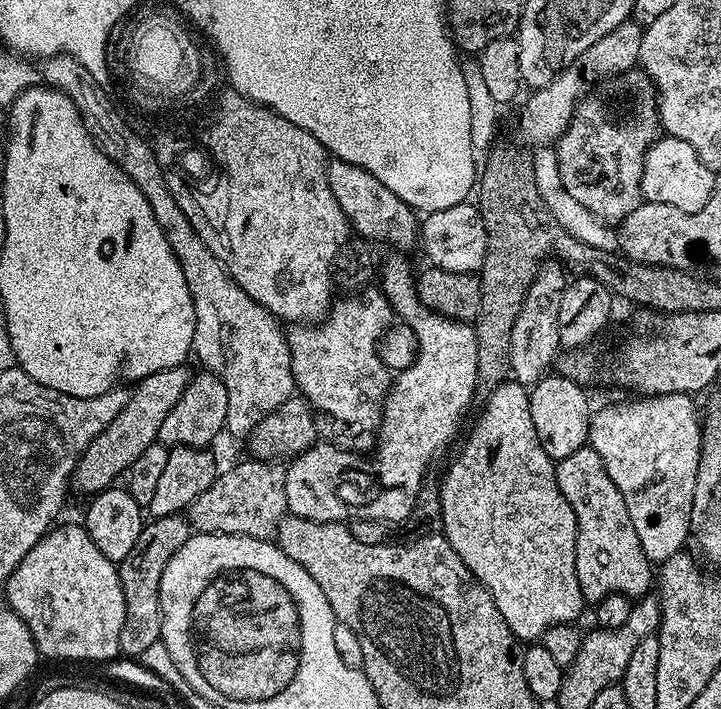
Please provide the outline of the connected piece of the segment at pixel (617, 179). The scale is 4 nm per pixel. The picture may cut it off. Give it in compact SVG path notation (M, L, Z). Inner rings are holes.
M637 74L632 81L626 79L628 78L621 79L621 84L616 84L613 88L593 87L576 104L568 128L554 144L558 174L562 174L562 186L566 186L570 198L582 202L582 206L593 212L597 220L605 222L624 220L641 204L640 179L644 169L644 159L649 146L662 136L658 96L648 77Z

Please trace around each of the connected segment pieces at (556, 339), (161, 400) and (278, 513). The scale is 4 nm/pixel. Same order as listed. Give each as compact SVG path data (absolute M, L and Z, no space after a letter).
M556 262L541 264L534 282L530 282L530 290L526 290L526 298L522 302L522 310L518 310L514 330L510 330L510 376L515 383L525 386L537 384L551 369L548 367L555 362L556 352L561 351L558 310L562 306L564 287L569 281L563 271L565 269Z
M179 364L173 368L163 368L154 374L143 377L139 381L140 385L131 389L128 397L128 405L94 438L94 442L84 452L84 457L76 464L72 471L71 487L80 492L95 494L103 492L105 488L113 487L116 480L125 475L128 467L146 450L146 446L157 443L156 435L158 430L162 430L162 422L166 419L166 414L174 410L174 402L182 398L182 392L186 390L190 379L190 372L187 372L184 364Z
M244 458L229 472L219 473L216 481L186 509L186 519L197 533L218 532L222 536L259 536L268 538L288 512L285 469L279 463Z

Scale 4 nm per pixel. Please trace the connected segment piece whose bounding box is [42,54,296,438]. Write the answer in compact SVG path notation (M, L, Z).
M61 54L59 56L49 56L43 61L42 76L51 87L58 89L62 94L74 102L74 106L80 111L80 117L84 119L84 125L88 127L88 132L96 140L104 153L114 161L121 170L126 173L131 180L136 183L138 190L146 194L146 202L150 202L150 210L154 210L154 218L158 218L158 226L162 226L162 234L166 234L166 242L170 242L170 248L174 250L174 256L178 258L178 264L182 266L182 274L186 274L186 286L192 295L194 302L194 338L192 339L192 352L201 360L203 367L226 386L226 422L224 427L230 430L231 434L239 438L246 438L282 402L286 402L296 392L294 382L294 370L290 366L290 346L288 338L281 321L277 320L271 312L266 311L259 302L250 295L241 284L235 284L228 269L220 263L220 259L208 249L206 242L198 238L190 218L182 214L182 206L174 202L170 190L166 186L166 178L162 174L162 166L156 161L156 153L151 143L144 141L129 121L121 116L117 105L113 103L107 92L94 82L94 78L84 69L83 63L75 60L73 56Z

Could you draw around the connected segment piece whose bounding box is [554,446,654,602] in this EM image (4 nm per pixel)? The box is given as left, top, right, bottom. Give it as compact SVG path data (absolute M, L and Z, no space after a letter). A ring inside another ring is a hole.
M590 446L574 450L570 458L562 458L555 465L558 490L574 510L576 519L576 569L585 601L595 602L608 594L622 594L629 598L649 595L654 584L654 564L646 558L642 542L634 531L634 522L626 511L626 502L618 494L618 486L610 482L602 458Z

